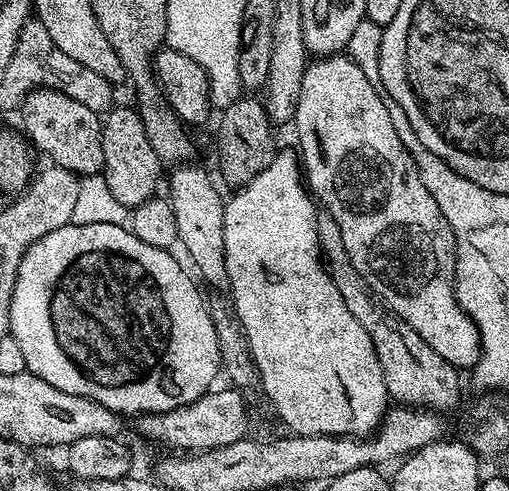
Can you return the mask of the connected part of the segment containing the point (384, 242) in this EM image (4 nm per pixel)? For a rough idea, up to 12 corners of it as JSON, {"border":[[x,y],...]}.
{"border":[[306,65],[299,158],[369,289],[472,368],[455,236],[382,91]]}

